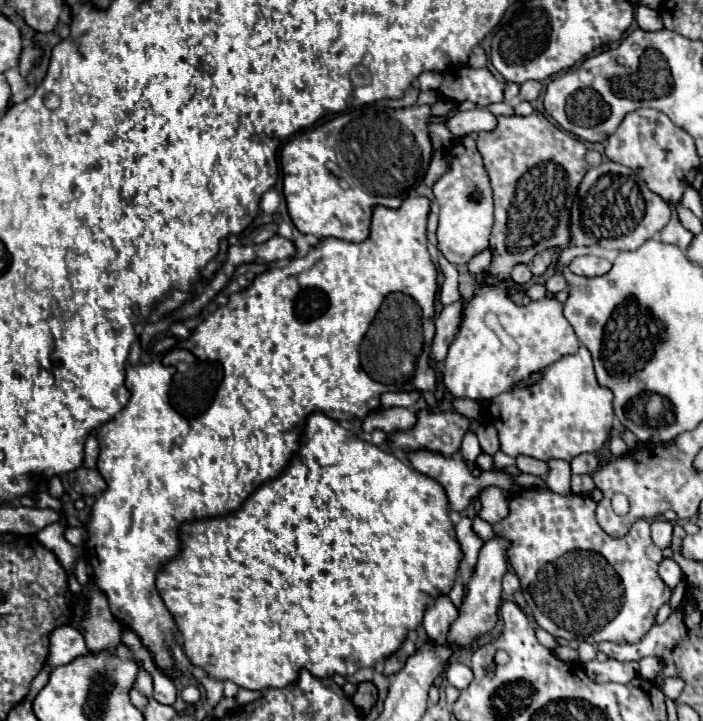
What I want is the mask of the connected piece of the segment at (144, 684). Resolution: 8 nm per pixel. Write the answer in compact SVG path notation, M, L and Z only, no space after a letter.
M140 664L140 674L138 674L138 678L136 678L136 688L138 688L138 692L144 694L146 698L152 698L152 678L150 678L150 674L142 668L142 664Z

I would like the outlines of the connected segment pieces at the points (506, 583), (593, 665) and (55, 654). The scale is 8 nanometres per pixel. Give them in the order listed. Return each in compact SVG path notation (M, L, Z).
M508 570L508 572L504 574L502 588L504 588L506 594L514 594L516 590L520 590L520 580L518 580L518 576L514 574L514 570Z
M590 660L584 664L584 672L594 682L620 682L628 684L632 678L638 676L638 664L620 664L618 660Z
M74 626L56 628L56 632L52 632L52 636L50 636L50 656L48 656L48 664L52 668L68 664L74 658L86 656L86 654L88 654L88 648L84 644L84 638Z

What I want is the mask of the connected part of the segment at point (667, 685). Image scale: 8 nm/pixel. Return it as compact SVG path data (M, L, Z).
M666 678L664 682L664 694L668 698L676 698L680 694L680 688L684 688L684 682L682 680L676 680L676 678Z

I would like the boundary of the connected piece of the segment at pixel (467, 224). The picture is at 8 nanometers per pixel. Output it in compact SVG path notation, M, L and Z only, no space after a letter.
M470 136L458 140L450 150L450 170L434 184L434 196L440 204L438 248L452 264L468 264L476 254L488 248L488 236L494 224L494 200L482 156Z

